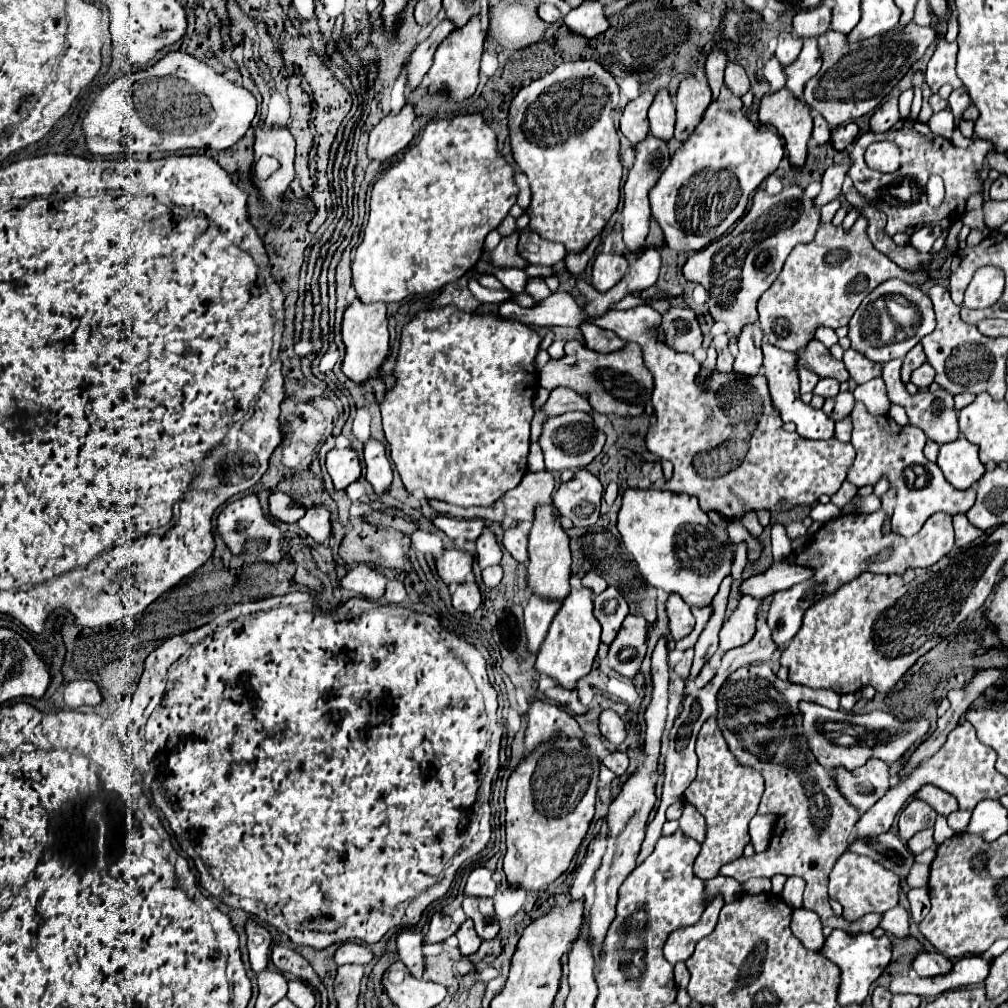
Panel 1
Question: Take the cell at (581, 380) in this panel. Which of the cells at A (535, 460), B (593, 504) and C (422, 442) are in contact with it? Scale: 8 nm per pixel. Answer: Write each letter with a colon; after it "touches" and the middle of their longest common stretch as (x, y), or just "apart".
A: apart
B: apart
C: touches (538, 379)

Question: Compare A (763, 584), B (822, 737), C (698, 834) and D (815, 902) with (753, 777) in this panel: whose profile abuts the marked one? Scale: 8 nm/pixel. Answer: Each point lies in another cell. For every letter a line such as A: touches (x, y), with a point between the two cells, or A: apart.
A: apart
B: apart
C: touches (702, 816)
D: touches (740, 762)

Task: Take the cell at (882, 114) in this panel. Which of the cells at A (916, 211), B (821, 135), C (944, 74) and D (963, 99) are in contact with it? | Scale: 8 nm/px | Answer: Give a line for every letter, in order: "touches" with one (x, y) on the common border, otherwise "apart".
A: touches (885, 130)
B: apart
C: apart
D: apart

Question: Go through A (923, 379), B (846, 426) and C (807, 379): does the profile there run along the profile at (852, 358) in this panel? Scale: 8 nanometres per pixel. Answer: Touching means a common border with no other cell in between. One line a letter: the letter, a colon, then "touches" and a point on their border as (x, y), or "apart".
A: apart
B: apart
C: apart

